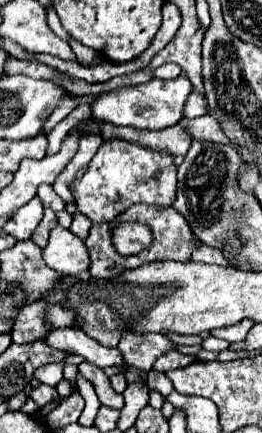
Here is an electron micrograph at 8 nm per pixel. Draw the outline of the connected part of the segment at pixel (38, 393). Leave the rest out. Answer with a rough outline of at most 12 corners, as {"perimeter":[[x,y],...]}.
{"perimeter":[[40,385],[30,397],[44,407],[58,397],[56,387]]}

